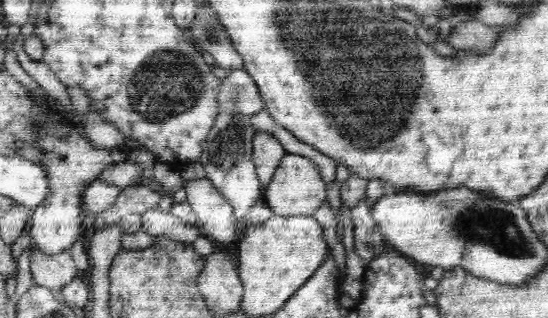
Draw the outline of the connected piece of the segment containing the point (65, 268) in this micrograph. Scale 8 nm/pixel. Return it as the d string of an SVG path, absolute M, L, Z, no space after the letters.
M30 245L29 249L33 252L30 266L34 285L49 288L59 295L62 288L76 278L78 268L68 250L46 256L33 245Z

